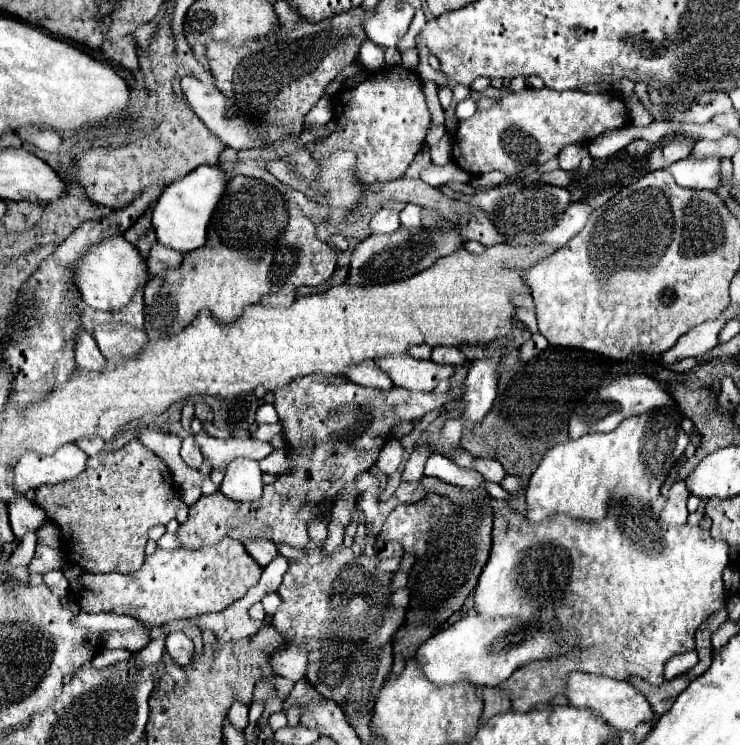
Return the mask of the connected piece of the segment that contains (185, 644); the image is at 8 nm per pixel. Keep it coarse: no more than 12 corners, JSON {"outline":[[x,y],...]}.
{"outline":[[180,631],[166,637],[166,651],[176,665],[188,665],[194,643]]}

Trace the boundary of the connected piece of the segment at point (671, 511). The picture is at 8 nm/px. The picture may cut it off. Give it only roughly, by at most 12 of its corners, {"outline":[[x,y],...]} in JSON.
{"outline":[[686,479],[676,481],[660,513],[670,525],[688,517]]}

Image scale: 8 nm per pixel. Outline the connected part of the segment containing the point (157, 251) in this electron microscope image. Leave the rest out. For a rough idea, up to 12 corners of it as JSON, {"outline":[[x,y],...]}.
{"outline":[[160,243],[150,249],[150,275],[176,269],[182,253]]}

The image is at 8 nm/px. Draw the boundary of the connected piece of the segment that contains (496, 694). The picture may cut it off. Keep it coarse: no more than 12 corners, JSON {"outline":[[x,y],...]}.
{"outline":[[496,687],[478,689],[484,699],[482,721],[510,711],[510,701]]}

